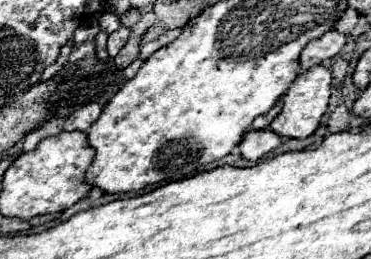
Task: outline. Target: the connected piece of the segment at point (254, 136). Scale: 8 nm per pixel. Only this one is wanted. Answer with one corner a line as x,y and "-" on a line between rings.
248,129
240,143
240,153
244,159
254,163
254,161
262,159
264,155
272,153
280,143
282,143
280,137
270,129
260,129
260,131

